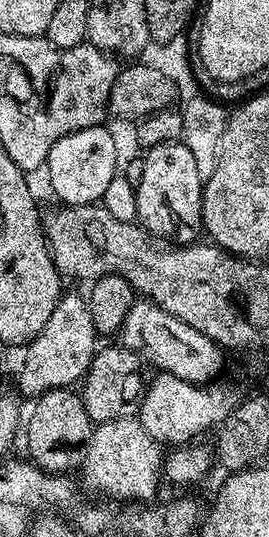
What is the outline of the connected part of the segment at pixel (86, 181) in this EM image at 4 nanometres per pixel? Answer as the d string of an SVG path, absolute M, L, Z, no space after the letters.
M106 126L81 129L61 137L49 150L45 164L47 179L55 190L60 204L68 207L84 207L86 203L99 203L109 181L117 174L119 151L115 139L106 131Z

